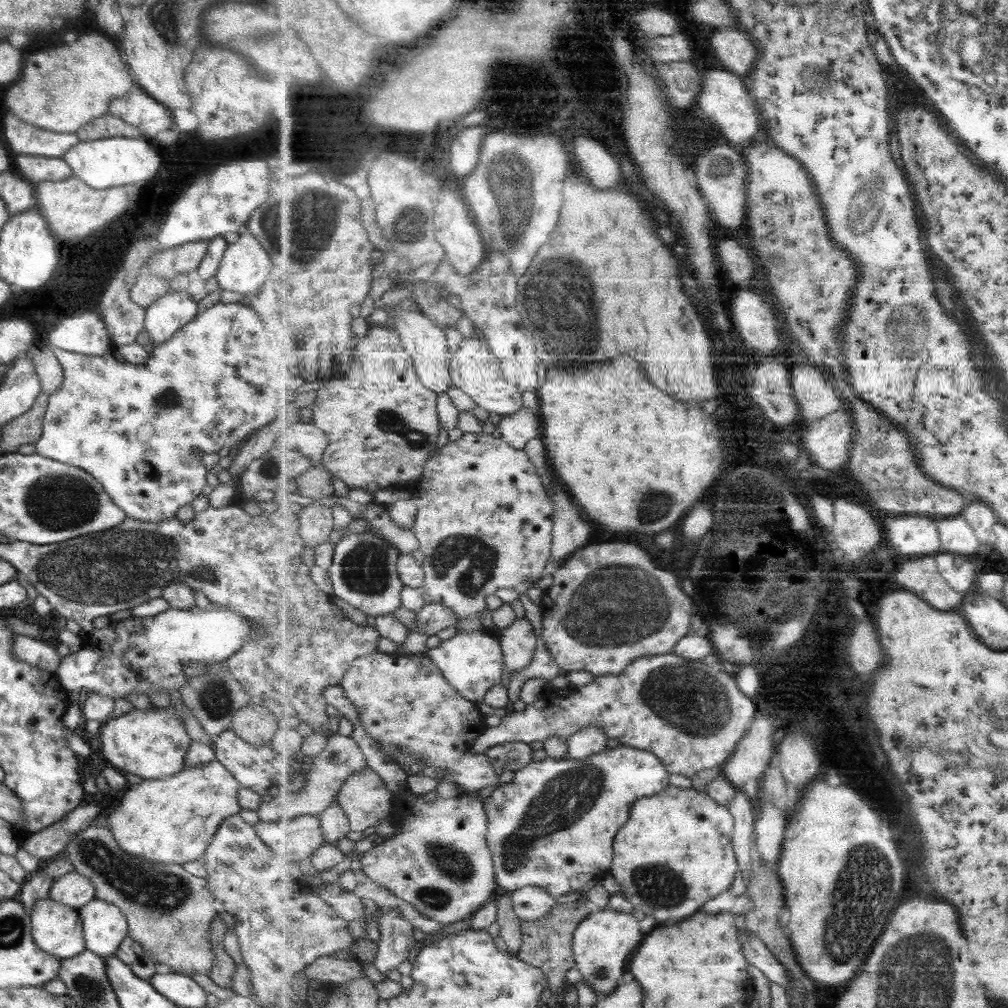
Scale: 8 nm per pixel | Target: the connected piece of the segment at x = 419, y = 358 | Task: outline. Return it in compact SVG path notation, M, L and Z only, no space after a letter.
M400 303L393 307L395 311L395 330L400 334L405 352L414 361L414 366L421 383L435 393L447 393L452 382L450 376L450 360L453 354L449 353L445 332L421 310L405 310Z

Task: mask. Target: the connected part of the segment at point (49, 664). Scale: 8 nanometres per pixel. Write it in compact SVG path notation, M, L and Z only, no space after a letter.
M15 636L12 653L19 660L52 673L60 661L54 648L43 641L27 638L27 636Z

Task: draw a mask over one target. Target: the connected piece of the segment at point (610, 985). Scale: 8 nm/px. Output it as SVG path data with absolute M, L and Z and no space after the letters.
M594 909L574 932L574 957L577 970L599 996L611 994L621 983L621 976L629 971L636 949L643 942L639 914L617 912L613 909Z

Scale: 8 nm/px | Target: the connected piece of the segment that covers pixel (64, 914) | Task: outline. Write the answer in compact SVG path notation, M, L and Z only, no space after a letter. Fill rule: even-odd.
M45 898L29 914L30 933L35 946L61 961L83 952L82 924L78 912Z

